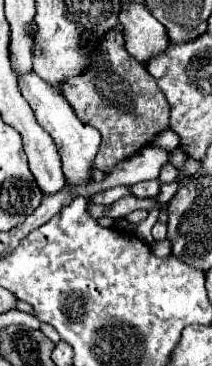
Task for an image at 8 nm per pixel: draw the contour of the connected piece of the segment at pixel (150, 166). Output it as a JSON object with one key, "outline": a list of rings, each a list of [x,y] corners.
{"outline":[[[147,146],[141,152],[137,152],[135,156],[119,162],[111,172],[105,174],[105,178],[101,182],[91,178],[91,188],[87,188],[87,192],[91,192],[91,196],[95,196],[113,186],[133,186],[143,180],[155,180],[165,162],[167,162],[167,150]]]}

